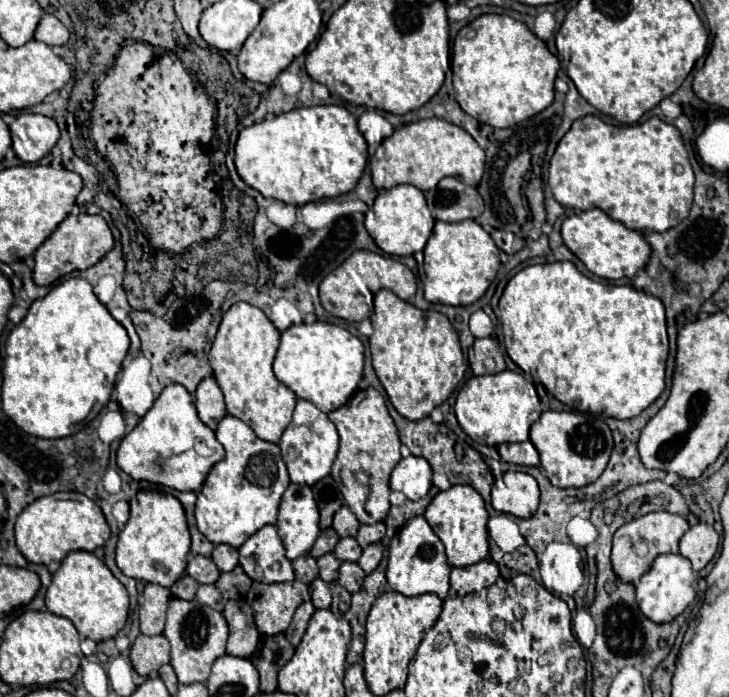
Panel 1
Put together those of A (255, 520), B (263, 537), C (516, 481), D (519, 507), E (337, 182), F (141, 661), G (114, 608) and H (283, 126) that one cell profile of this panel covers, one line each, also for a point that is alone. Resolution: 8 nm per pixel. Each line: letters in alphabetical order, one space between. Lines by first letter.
A
B
C D
E H
F
G

